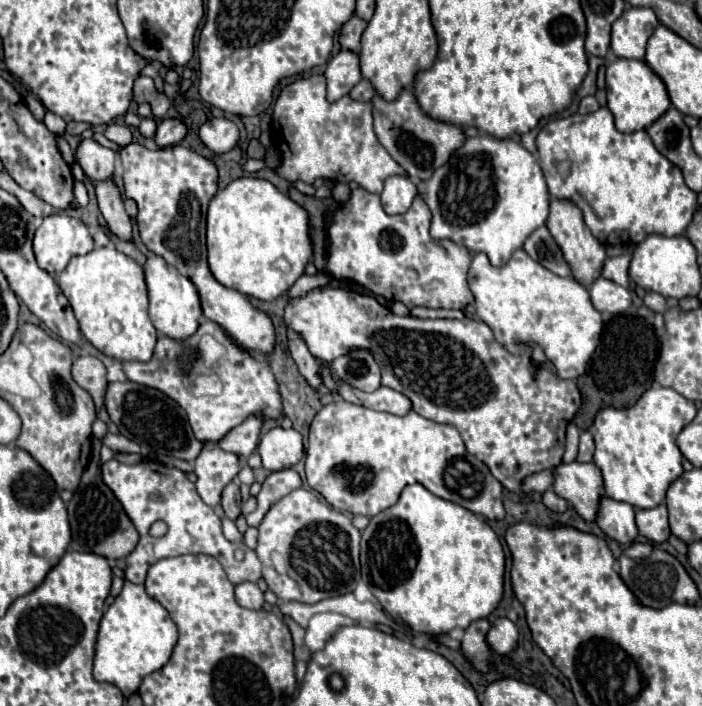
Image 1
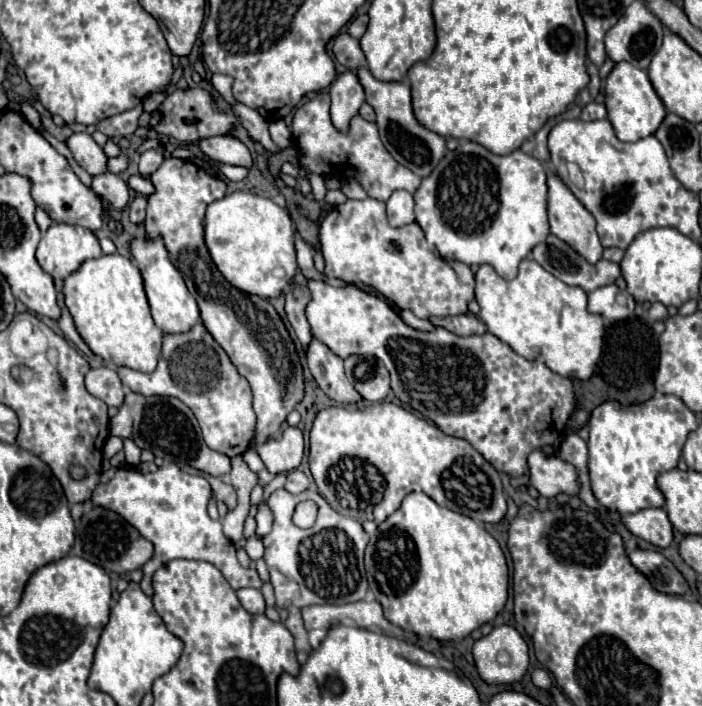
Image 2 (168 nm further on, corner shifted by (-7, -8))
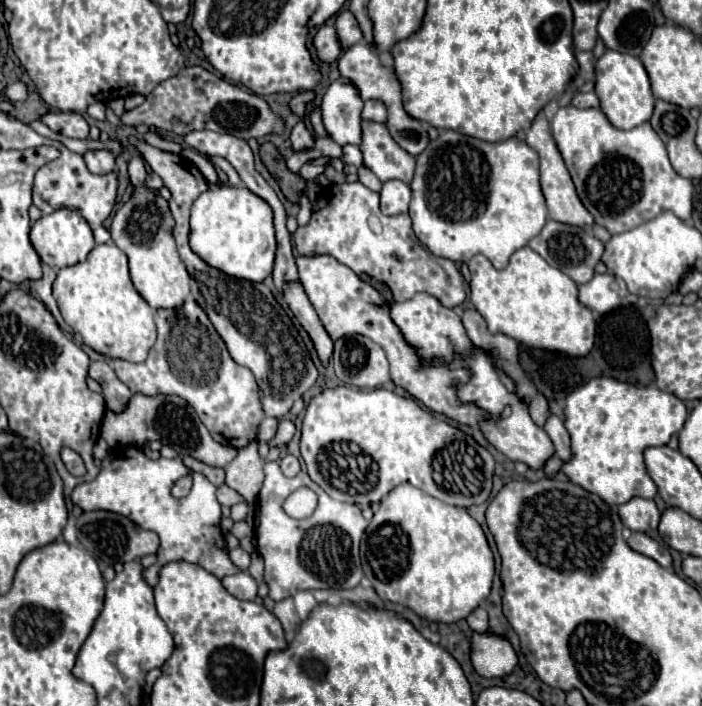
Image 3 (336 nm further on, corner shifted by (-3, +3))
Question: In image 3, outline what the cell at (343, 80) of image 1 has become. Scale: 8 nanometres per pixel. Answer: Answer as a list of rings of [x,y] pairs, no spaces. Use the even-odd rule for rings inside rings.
[[[336,79],[330,83],[322,97],[322,119],[330,137],[338,145],[360,143],[360,111],[362,99],[356,85],[350,79]]]

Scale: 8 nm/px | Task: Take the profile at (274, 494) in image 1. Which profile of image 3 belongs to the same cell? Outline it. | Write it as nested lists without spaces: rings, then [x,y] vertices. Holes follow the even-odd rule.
[[[286,455],[284,459],[280,459],[280,469],[286,477],[296,477],[296,473],[300,473],[300,463],[294,455]]]

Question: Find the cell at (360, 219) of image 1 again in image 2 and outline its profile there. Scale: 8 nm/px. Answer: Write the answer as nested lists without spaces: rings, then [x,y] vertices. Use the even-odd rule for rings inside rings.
[[[366,198],[366,200],[346,200],[344,204],[338,204],[334,210],[326,214],[326,218],[320,224],[320,250],[324,254],[326,266],[324,276],[326,278],[340,278],[350,284],[366,284],[384,294],[390,302],[394,302],[400,310],[408,308],[420,318],[430,316],[458,316],[468,312],[468,302],[474,298],[474,274],[466,264],[460,262],[448,262],[444,260],[428,242],[424,240],[424,232],[416,222],[392,228],[386,220],[384,202]]]

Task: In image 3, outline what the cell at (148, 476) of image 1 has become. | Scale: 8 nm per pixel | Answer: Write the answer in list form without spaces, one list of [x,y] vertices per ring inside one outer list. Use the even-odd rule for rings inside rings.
[[[112,449],[100,465],[100,473],[94,481],[78,485],[72,493],[72,503],[82,511],[106,509],[112,513],[120,513],[140,525],[142,529],[150,529],[160,537],[160,549],[156,553],[156,563],[144,569],[144,581],[154,587],[158,581],[158,571],[162,565],[170,561],[190,561],[202,565],[206,571],[214,573],[218,579],[226,575],[240,573],[242,569],[230,561],[224,535],[220,531],[218,519],[222,519],[220,503],[216,501],[216,487],[202,475],[190,471],[180,457],[176,459],[148,459],[142,449]],[[192,473],[192,489],[188,497],[174,499],[170,487],[178,481],[178,475]]]

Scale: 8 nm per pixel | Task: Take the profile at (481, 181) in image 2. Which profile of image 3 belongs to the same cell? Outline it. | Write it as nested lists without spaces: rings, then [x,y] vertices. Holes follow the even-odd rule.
[[[444,131],[438,139],[430,141],[424,153],[418,155],[410,189],[410,217],[414,219],[414,233],[418,241],[434,255],[452,259],[456,263],[466,263],[474,255],[482,253],[496,269],[504,269],[510,255],[528,245],[528,241],[540,233],[548,219],[548,209],[540,191],[538,153],[516,137],[488,143],[458,131]]]

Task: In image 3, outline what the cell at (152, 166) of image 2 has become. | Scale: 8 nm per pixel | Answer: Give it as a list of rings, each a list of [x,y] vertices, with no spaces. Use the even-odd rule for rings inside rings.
[[[140,153],[132,155],[128,173],[134,185],[134,195],[114,215],[110,235],[114,243],[128,255],[132,283],[144,301],[152,309],[178,309],[190,295],[190,277],[176,253],[176,243],[172,237],[174,219],[168,211],[168,203],[156,203],[156,195],[142,187],[146,179],[146,163]]]

